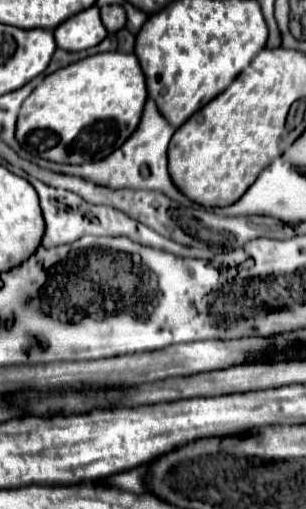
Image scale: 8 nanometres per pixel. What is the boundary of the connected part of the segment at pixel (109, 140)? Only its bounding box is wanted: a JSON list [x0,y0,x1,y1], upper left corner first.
[18,52,146,164]

